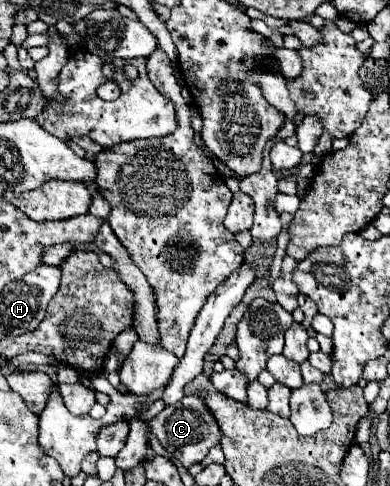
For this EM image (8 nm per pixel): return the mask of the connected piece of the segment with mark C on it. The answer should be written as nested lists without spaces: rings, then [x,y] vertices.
[[[198,394],[184,396],[182,402],[178,402],[176,406],[166,406],[156,418],[150,420],[150,428],[152,428],[152,434],[160,440],[160,444],[170,448],[170,452],[174,452],[178,456],[178,460],[182,462],[184,468],[200,462],[208,454],[208,450],[212,446],[216,446],[222,438],[222,430],[216,422],[214,414],[206,406],[204,398],[200,398]]]

